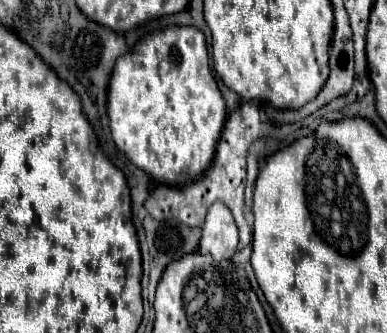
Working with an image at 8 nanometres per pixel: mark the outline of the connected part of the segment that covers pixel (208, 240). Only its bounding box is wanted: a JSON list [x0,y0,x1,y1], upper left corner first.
[200,202,238,260]

